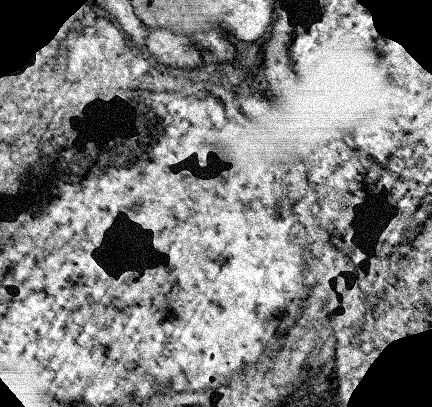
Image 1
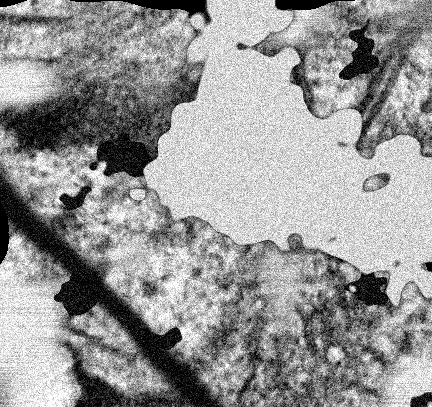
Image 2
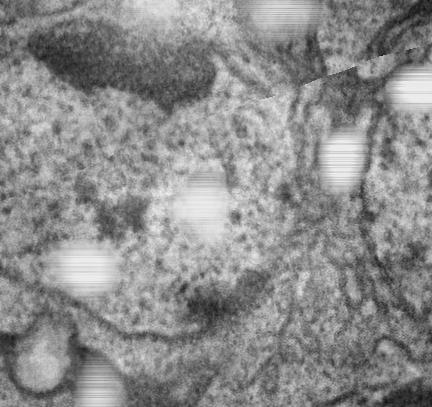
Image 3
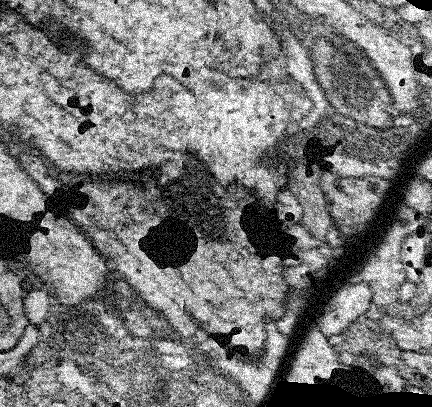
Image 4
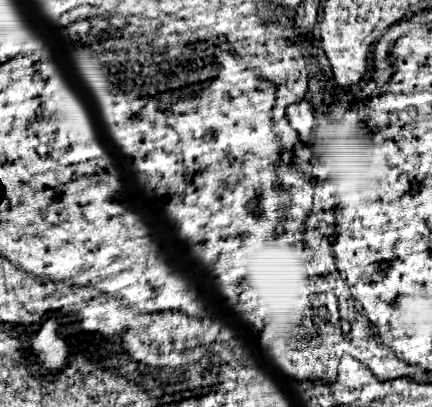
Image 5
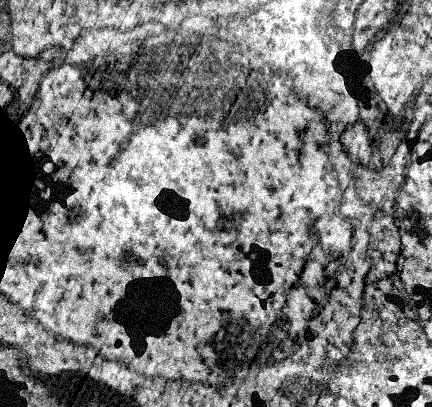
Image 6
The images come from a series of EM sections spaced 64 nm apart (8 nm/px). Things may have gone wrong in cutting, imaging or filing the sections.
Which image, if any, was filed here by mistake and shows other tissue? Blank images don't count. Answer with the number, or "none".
4

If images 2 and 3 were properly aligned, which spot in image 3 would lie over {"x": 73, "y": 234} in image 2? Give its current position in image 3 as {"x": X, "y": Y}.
{"x": 119, "y": 166}

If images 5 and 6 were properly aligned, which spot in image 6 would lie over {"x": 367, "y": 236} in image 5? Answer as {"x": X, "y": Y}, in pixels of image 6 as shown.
{"x": 427, "y": 264}

